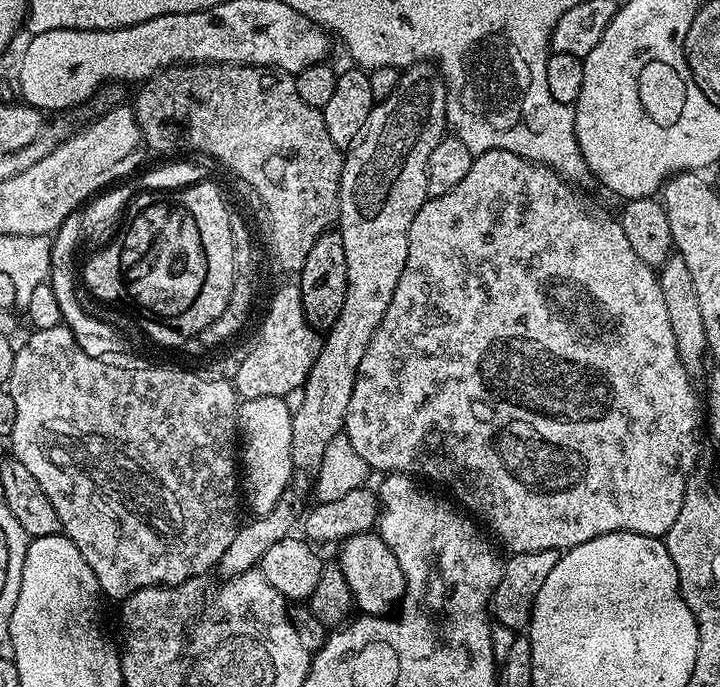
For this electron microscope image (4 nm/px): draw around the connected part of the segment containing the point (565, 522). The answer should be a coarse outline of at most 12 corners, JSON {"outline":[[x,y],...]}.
{"outline":[[510,150],[346,406],[512,554],[663,538],[702,400],[619,219]]}

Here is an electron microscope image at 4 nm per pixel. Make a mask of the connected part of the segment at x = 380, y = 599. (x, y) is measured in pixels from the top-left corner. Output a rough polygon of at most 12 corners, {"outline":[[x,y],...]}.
{"outline":[[379,531],[354,534],[338,566],[353,605],[384,616],[406,578]]}

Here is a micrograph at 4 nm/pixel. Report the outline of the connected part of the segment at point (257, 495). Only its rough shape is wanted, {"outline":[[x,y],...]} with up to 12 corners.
{"outline":[[285,397],[240,400],[242,500],[273,510],[294,473]]}

